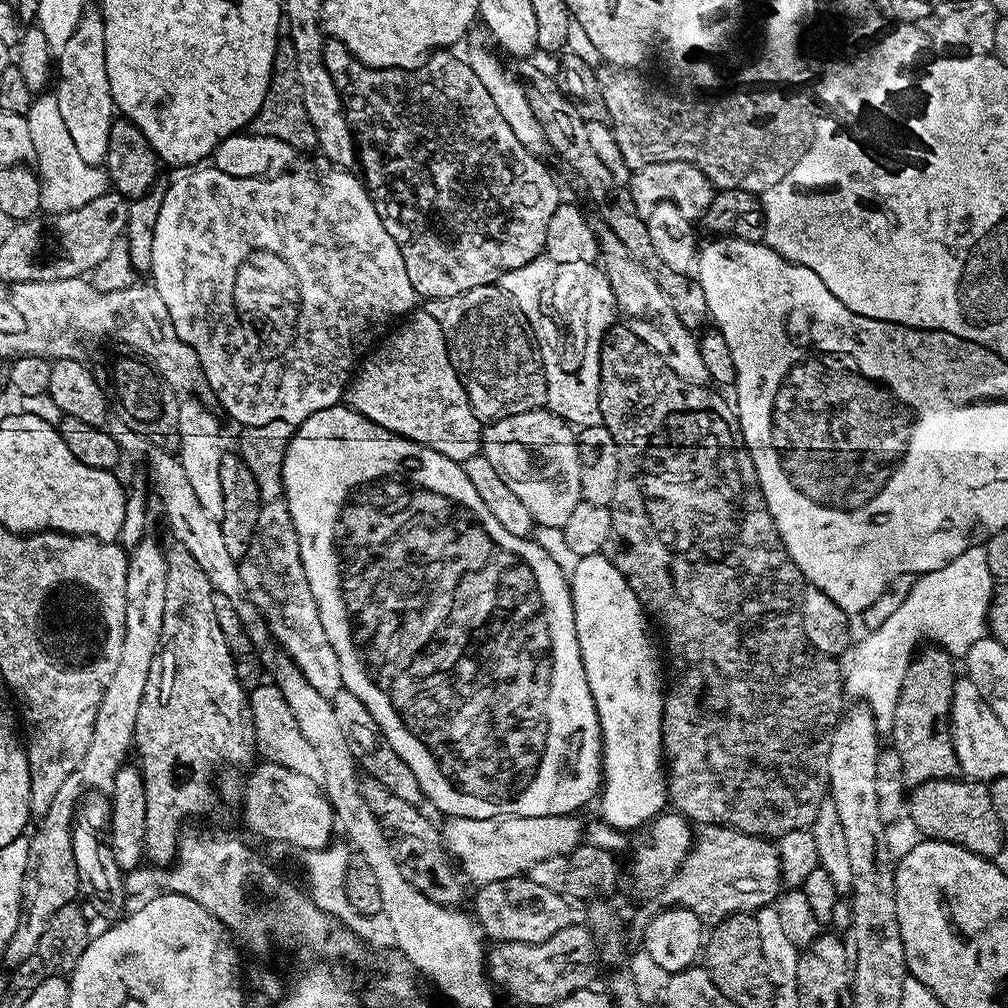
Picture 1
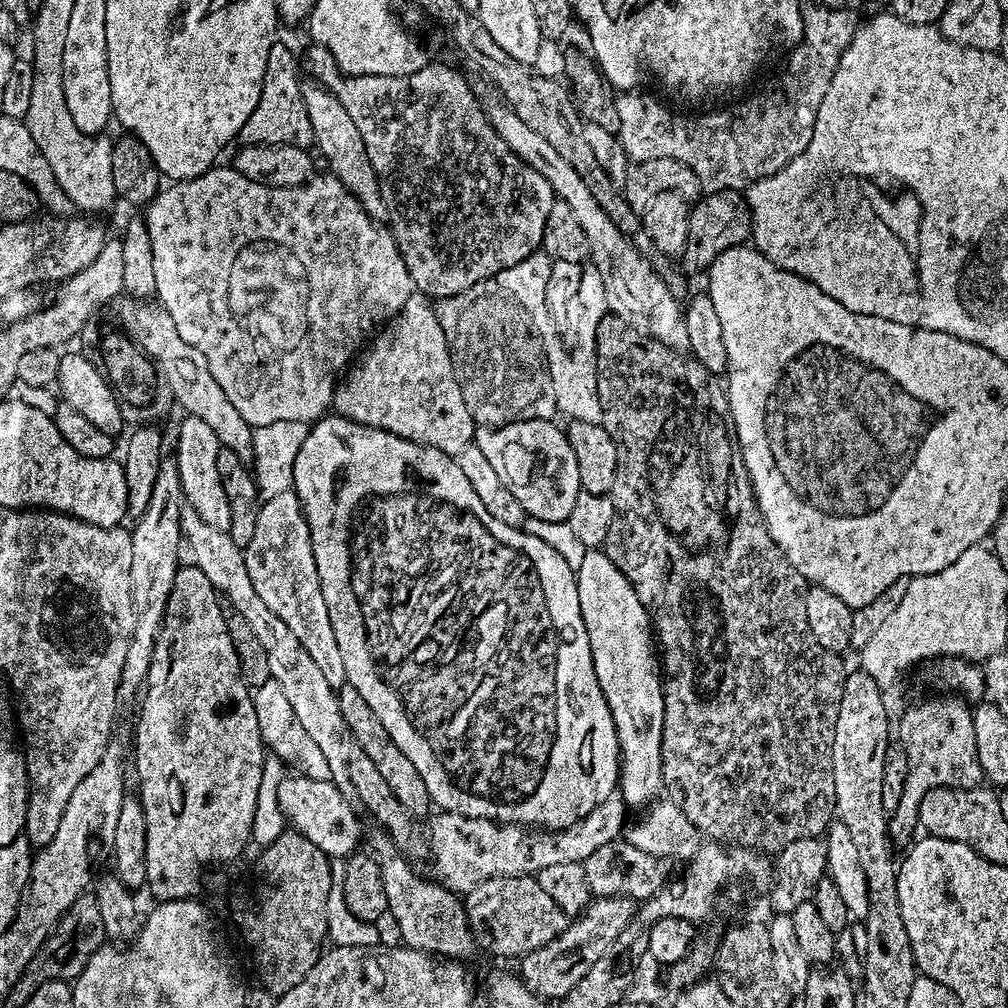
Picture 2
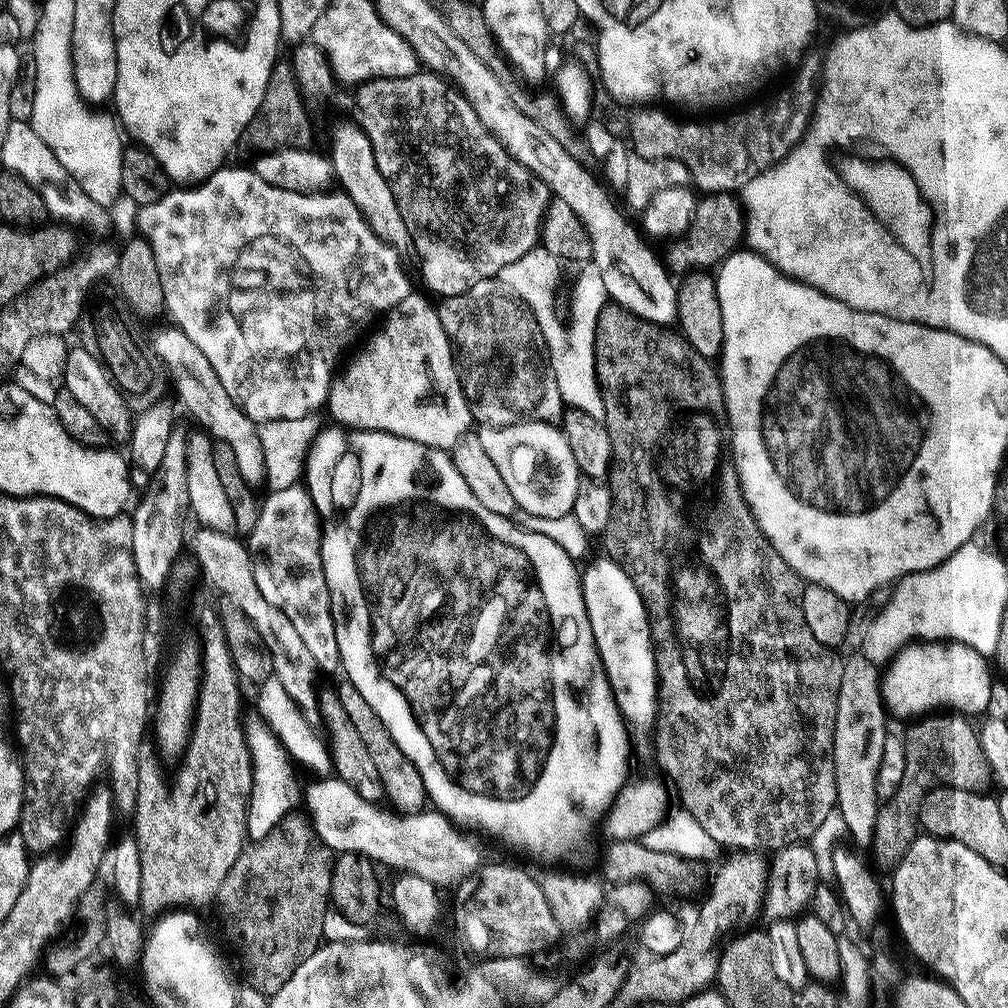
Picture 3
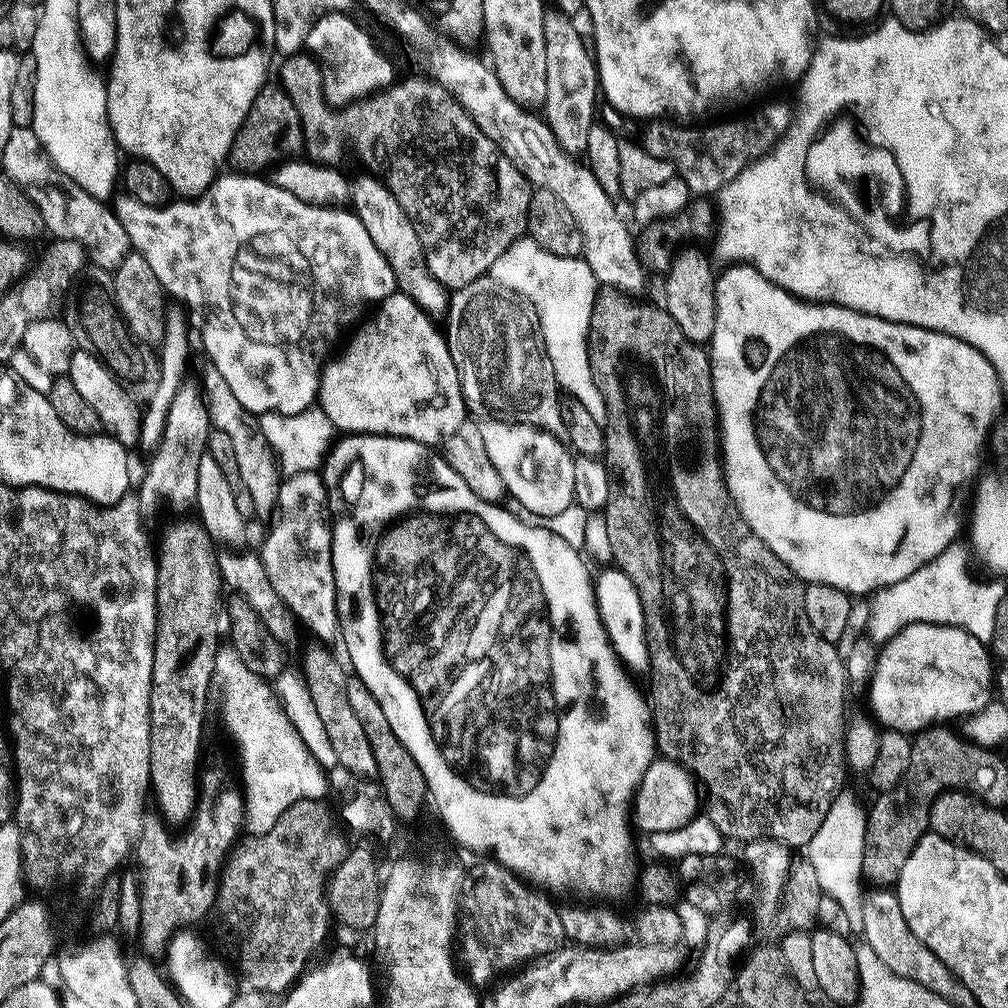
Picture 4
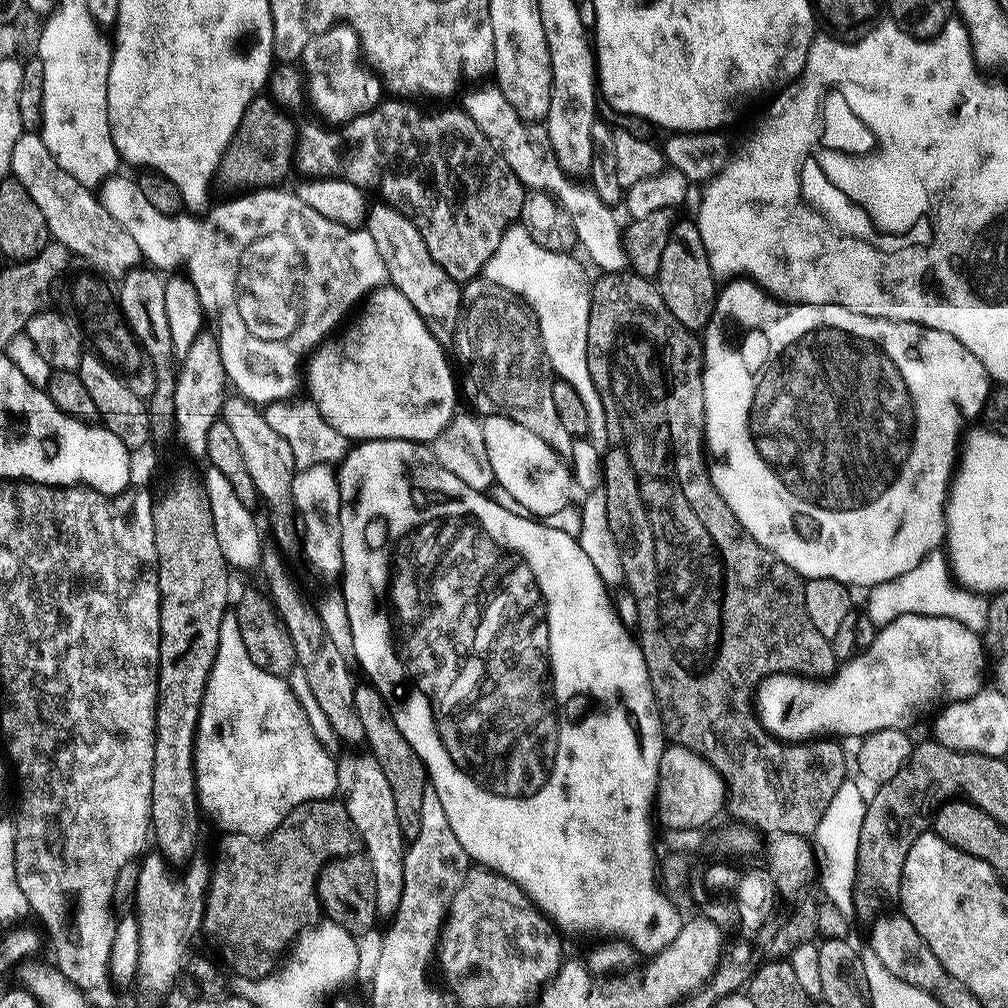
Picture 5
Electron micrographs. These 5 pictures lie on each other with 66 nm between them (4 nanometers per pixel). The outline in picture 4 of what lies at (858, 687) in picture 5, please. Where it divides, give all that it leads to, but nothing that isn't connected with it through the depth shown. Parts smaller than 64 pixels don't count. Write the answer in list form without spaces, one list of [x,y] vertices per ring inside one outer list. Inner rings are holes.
[[[907,624],[900,632],[893,633],[889,640],[883,641],[881,648],[884,649],[876,656],[876,665],[872,668],[872,681],[868,684],[868,704],[872,707],[873,714],[884,723],[885,729],[905,734],[919,734],[937,722],[944,722],[940,720],[948,720],[956,714],[964,716],[979,711],[989,701],[988,687],[993,687],[994,684],[994,660],[985,643],[974,638],[974,634],[966,630],[949,624]]]

